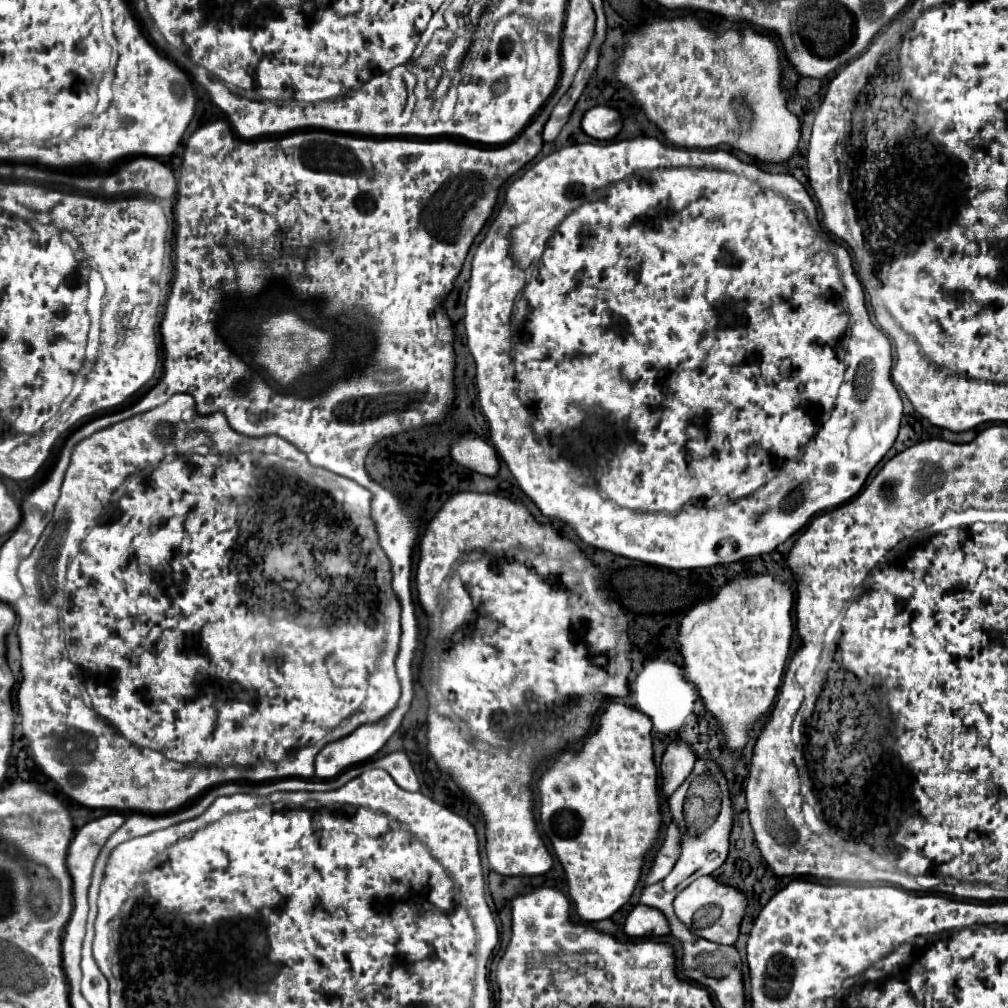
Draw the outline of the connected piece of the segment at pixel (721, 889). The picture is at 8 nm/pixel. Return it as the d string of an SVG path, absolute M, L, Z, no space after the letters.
M711 875L695 879L673 901L677 917L695 935L699 935L699 937L703 937L707 941L713 941L713 943L721 943L721 945L735 945L735 941L739 937L741 921L743 921L743 917L747 913L747 905L749 905L747 903L747 895L741 889L735 889L731 885L725 885L725 883L719 883Z

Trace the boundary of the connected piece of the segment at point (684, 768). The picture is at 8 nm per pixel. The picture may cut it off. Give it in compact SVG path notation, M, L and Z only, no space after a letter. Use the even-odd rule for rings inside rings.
M675 739L661 761L661 779L663 779L663 793L669 797L691 773L695 763L695 751L691 743L683 739Z

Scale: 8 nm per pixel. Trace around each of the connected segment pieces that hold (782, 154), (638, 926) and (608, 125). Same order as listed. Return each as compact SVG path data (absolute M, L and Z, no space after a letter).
M691 15L671 21L657 19L641 33L631 35L621 59L617 61L615 75L633 93L647 119L657 123L673 145L711 149L719 143L729 143L749 155L755 155L757 159L781 163L797 149L801 131L799 119L785 107L787 93L779 83L781 67L777 45L769 35L755 33L751 27L745 31L731 29L727 33L721 37L711 33Z
M637 905L625 921L625 933L629 937L661 937L669 933L669 923L661 911L647 905Z
M593 107L585 113L581 127L597 141L611 141L623 129L623 119L613 107Z

